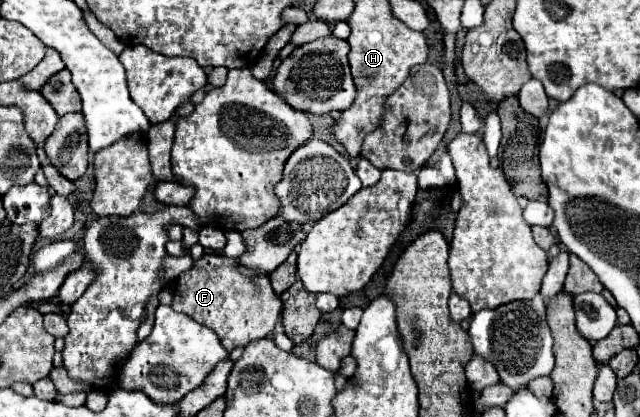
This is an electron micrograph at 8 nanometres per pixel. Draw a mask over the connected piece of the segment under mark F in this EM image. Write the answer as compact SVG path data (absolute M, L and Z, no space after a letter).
M206 251L202 259L194 261L192 269L176 279L172 309L216 331L224 349L230 353L234 347L268 337L278 321L282 301L274 293L268 275L240 265L238 259Z

